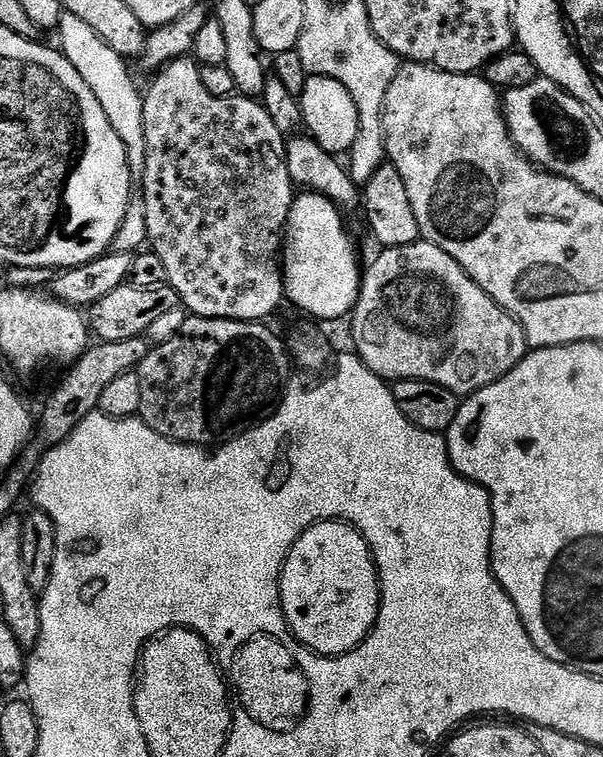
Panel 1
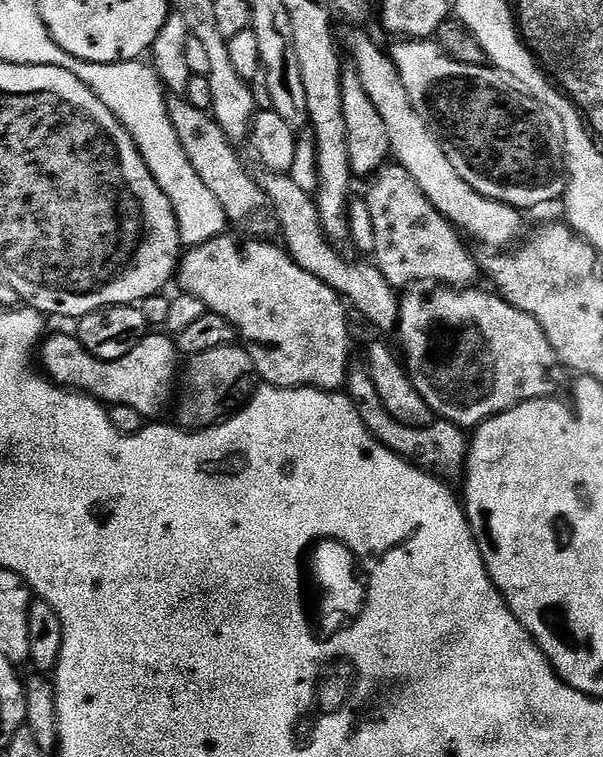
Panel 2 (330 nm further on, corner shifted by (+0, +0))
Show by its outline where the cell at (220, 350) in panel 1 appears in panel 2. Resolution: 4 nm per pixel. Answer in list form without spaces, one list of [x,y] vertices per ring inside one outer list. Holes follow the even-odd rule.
[[[233,342],[227,344],[226,346],[218,346],[218,350],[206,350],[206,354],[198,354],[197,356],[189,356],[187,357],[185,366],[183,365],[182,371],[178,376],[178,391],[174,396],[174,408],[176,404],[176,420],[175,423],[179,425],[179,427],[185,430],[199,430],[201,428],[213,428],[214,425],[220,423],[221,420],[233,415],[253,395],[254,389],[258,384],[258,377],[256,375],[256,364],[252,360],[251,351],[247,347],[239,348],[239,343]]]

